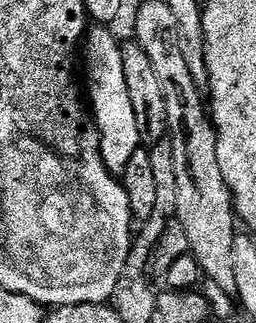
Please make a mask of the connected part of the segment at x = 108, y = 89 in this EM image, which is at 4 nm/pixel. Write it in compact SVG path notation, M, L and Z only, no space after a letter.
M103 24L88 29L85 35L85 50L87 46L87 82L91 85L91 98L89 94L89 110L93 115L93 121L99 132L99 143L105 164L109 172L116 176L122 176L126 171L126 165L132 159L133 154L141 147L139 129L137 128L137 115L133 113L133 103L129 101L129 87L125 84L125 64L123 63L123 47L120 39L115 39L110 34L108 27Z

